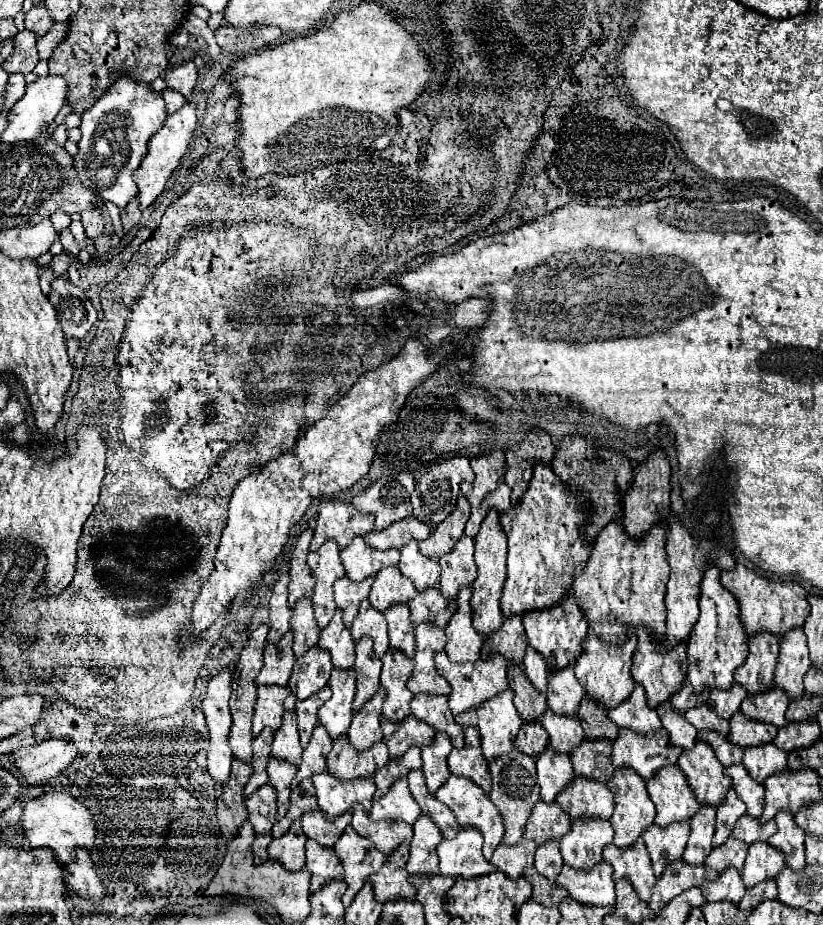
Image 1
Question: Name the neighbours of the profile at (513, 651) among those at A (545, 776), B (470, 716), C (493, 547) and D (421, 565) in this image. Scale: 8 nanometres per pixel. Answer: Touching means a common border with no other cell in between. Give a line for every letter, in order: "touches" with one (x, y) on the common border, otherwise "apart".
A: apart
B: apart
C: touches (496, 629)
D: apart

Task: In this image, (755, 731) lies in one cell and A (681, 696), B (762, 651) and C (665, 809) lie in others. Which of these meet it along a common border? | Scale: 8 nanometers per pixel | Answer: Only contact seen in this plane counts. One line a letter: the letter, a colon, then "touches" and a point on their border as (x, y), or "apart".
A: apart
B: apart
C: apart

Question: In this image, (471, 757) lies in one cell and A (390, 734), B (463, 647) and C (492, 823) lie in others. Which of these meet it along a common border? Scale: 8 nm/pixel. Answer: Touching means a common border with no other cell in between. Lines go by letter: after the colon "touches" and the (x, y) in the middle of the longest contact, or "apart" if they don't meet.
A: apart
B: apart
C: touches (470, 780)

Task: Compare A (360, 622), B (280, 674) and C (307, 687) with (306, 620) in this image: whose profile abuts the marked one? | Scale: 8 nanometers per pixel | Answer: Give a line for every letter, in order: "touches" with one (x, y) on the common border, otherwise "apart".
A: apart
B: touches (292, 642)
C: touches (306, 651)

